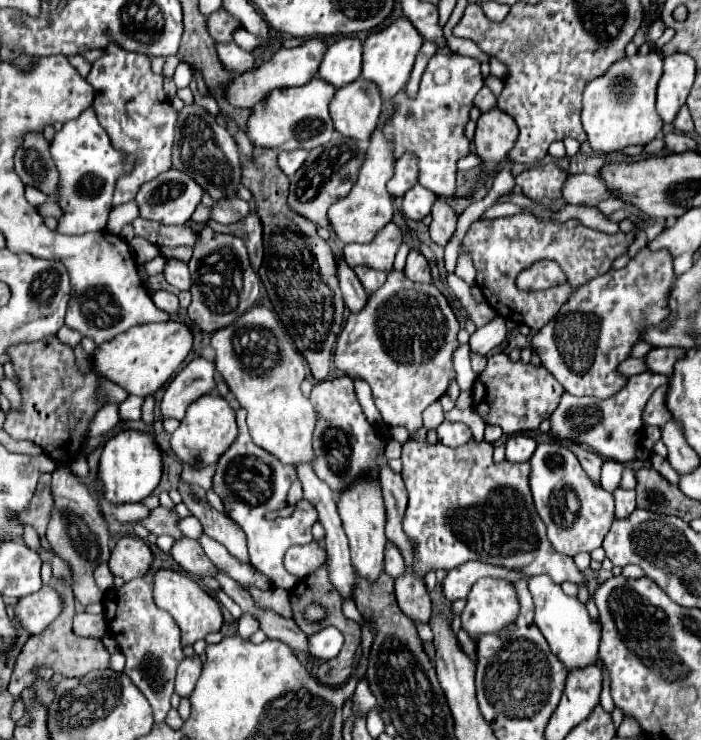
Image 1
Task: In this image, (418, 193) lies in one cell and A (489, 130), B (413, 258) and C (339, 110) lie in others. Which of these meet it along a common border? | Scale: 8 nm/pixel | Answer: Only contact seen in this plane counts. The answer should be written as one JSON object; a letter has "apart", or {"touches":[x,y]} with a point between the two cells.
{"A":"apart","B":"apart","C":"apart"}

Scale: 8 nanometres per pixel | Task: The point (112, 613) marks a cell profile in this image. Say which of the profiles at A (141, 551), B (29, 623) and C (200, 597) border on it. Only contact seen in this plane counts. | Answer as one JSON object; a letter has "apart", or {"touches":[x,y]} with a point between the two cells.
{"A":{"touches":[135,578]},"B":"apart","C":{"touches":[167,613]}}

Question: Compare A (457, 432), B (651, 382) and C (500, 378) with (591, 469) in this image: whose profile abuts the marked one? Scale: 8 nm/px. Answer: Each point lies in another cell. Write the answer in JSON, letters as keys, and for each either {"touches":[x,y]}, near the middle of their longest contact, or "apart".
{"A":"apart","B":{"touches":[585,447]},"C":"apart"}

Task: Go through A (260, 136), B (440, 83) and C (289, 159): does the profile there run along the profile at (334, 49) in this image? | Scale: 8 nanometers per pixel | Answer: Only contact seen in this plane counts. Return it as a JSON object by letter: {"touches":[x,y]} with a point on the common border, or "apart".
{"A":{"touches":[325,81]},"B":"apart","C":"apart"}

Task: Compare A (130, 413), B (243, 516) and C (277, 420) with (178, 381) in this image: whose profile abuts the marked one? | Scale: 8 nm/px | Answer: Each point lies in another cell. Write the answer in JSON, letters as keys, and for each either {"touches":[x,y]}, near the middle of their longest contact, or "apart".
{"A":"apart","B":"apart","C":{"touches":[214,366]}}

